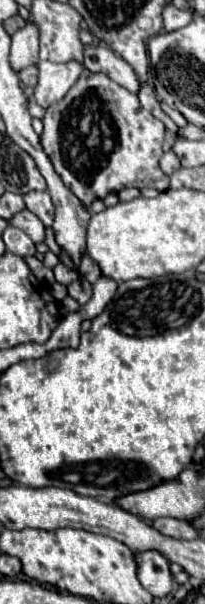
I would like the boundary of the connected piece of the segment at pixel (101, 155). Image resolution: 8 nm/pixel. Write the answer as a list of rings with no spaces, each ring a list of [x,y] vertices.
[[[84,69],[84,73],[82,73],[80,79],[70,87],[70,91],[64,95],[64,99],[58,101],[58,103],[52,103],[52,107],[46,109],[42,123],[44,123],[44,131],[40,133],[40,145],[42,145],[44,153],[50,157],[52,165],[54,165],[54,171],[60,175],[62,183],[64,183],[64,185],[66,185],[66,187],[68,187],[78,199],[80,199],[80,203],[84,203],[84,209],[90,211],[90,205],[92,205],[94,199],[104,199],[106,195],[110,195],[110,193],[118,193],[118,191],[122,191],[122,189],[126,189],[126,187],[136,187],[136,189],[142,189],[142,187],[154,187],[154,189],[158,189],[158,191],[166,191],[166,189],[170,187],[168,175],[164,175],[164,171],[160,171],[160,165],[158,165],[158,161],[160,161],[160,157],[162,157],[162,153],[164,153],[164,151],[162,151],[162,141],[164,141],[164,123],[158,121],[152,113],[144,111],[144,109],[140,107],[138,97],[136,97],[134,93],[130,93],[128,89],[120,87],[118,83],[114,83],[108,75],[104,75],[104,73],[92,73],[92,71]]]

